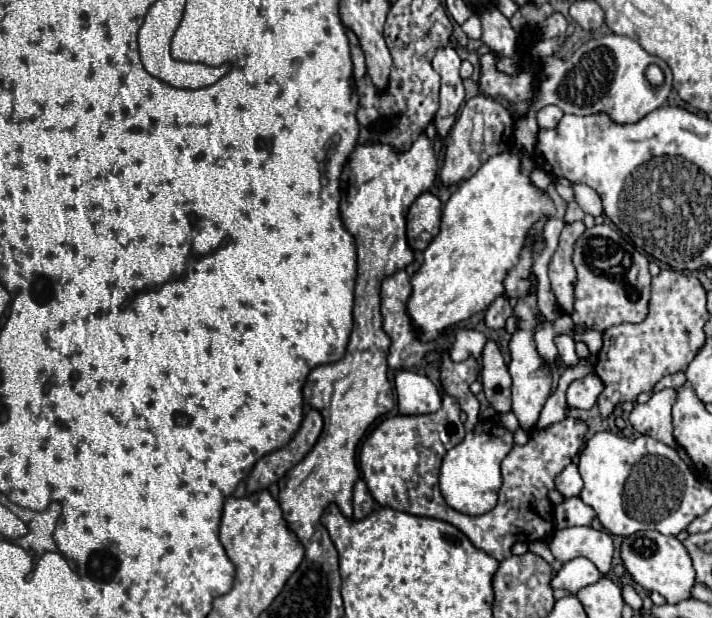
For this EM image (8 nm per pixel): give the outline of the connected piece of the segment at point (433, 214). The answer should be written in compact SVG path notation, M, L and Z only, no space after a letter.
M432 192L420 194L410 206L406 216L406 234L414 252L426 250L430 240L436 236L440 228L440 212L442 204Z

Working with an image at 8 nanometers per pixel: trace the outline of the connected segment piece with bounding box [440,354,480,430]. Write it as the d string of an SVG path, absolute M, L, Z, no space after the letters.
M444 354L444 360L442 360L442 372L440 372L440 378L442 378L442 386L444 386L444 392L454 396L460 404L460 408L466 412L466 430L472 430L474 424L478 422L478 400L476 396L468 390L468 386L472 382L478 380L478 374L480 374L480 364L476 360L466 360L466 362L452 362L448 354Z

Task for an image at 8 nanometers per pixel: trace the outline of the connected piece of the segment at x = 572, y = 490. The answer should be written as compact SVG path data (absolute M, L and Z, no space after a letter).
M570 464L568 468L564 468L564 472L560 472L556 476L556 490L564 496L564 500L580 494L582 480L580 480L580 474L578 474L576 464Z

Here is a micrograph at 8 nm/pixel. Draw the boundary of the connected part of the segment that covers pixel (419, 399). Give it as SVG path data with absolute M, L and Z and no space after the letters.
M398 370L394 380L402 414L432 414L442 406L440 392L430 378L410 370Z

